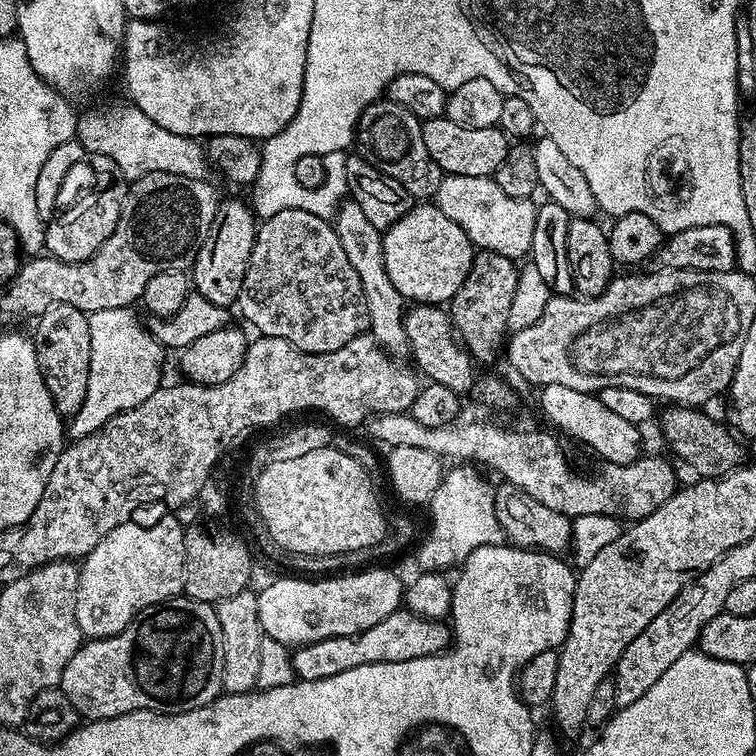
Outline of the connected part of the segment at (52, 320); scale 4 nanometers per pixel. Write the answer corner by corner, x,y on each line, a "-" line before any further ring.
50,306
35,321
36,357
46,390
60,411
61,417
71,418
86,400
86,382
90,376
90,322
88,313
78,310
78,306

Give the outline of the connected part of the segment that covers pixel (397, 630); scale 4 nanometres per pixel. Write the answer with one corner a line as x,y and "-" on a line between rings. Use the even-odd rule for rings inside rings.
397,610
390,618
382,618
382,622
370,626
370,630
362,630
357,636
339,636
338,638
322,638
320,642
310,642
291,649
292,668
297,680
321,680
334,678
334,674
343,674
346,670
354,670
354,666
370,666
371,664
389,664
398,662
407,665
407,660
420,660
423,656
436,656
447,649
450,644
450,628
444,620
431,620
407,610

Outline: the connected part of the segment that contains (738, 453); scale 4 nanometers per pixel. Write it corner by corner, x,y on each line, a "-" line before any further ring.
668,406
664,413
660,416
660,432
664,435
666,443
672,447
674,455
678,456
684,463
696,471
695,475
700,478
709,476
724,476
728,472
732,472
735,468
745,463
744,448
741,437
727,423
715,420
712,416
707,416
704,410
696,406

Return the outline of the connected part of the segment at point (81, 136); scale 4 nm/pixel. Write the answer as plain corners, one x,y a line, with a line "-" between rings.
131,104
110,110
81,113
76,122
76,139
89,155
105,154
113,158
120,176
134,181
147,173
174,173
203,179
208,171
205,147
195,138
173,134

